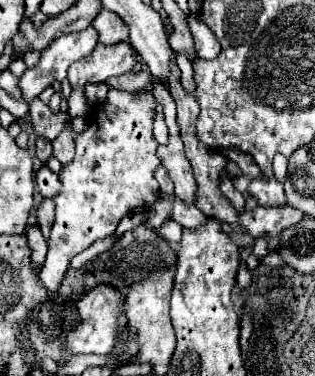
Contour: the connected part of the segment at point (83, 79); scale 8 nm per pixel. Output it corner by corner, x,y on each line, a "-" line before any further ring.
119,42
117,46
101,46
93,48
89,58
81,62
73,62
67,70
67,80
73,86
73,94
67,100
69,116
83,116
85,110
85,96
81,96
83,86
87,82
105,82
111,76
119,76
123,72
131,72
135,68
135,48
129,42

